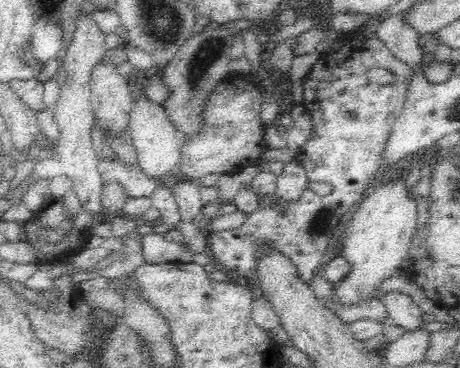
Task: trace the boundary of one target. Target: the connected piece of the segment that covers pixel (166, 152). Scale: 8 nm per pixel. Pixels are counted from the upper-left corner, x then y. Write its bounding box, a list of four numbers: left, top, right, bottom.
[128,95,181,185]

